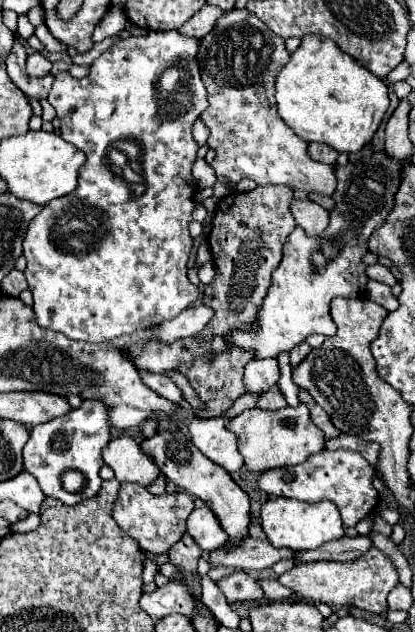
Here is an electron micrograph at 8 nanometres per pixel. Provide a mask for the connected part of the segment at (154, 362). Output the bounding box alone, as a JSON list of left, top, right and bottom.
[125,152,399,372]

